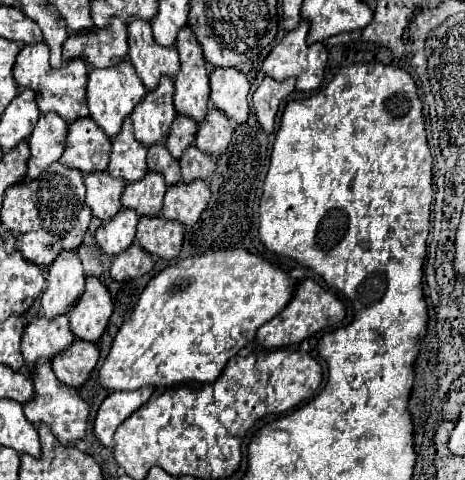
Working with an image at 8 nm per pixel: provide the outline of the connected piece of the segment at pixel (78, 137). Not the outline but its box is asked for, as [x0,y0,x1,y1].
[59,119,111,173]

